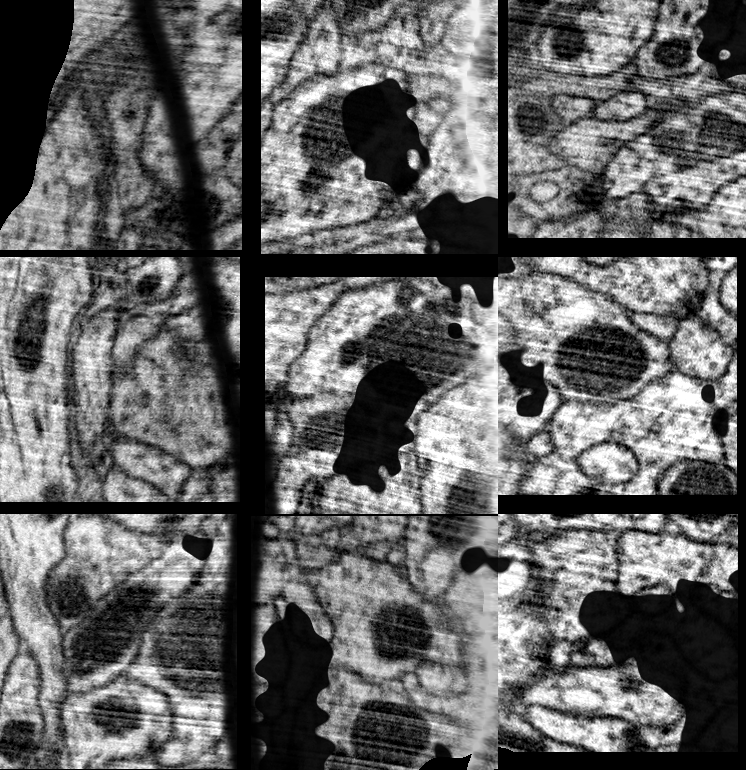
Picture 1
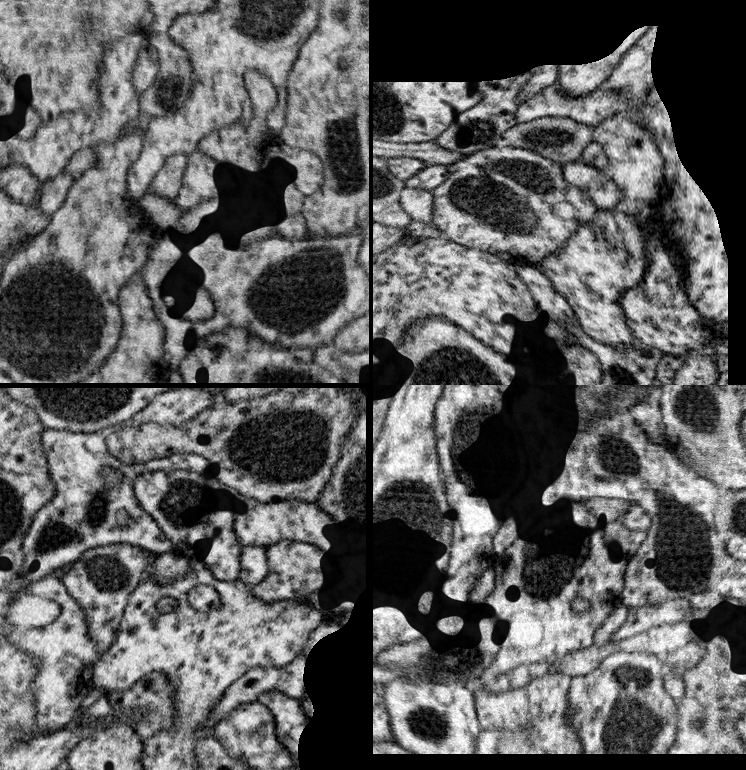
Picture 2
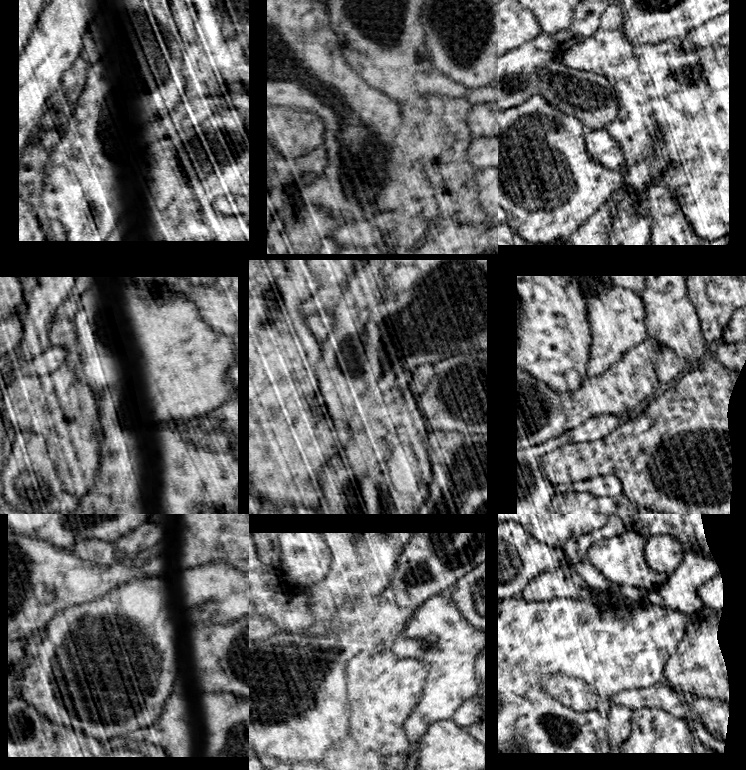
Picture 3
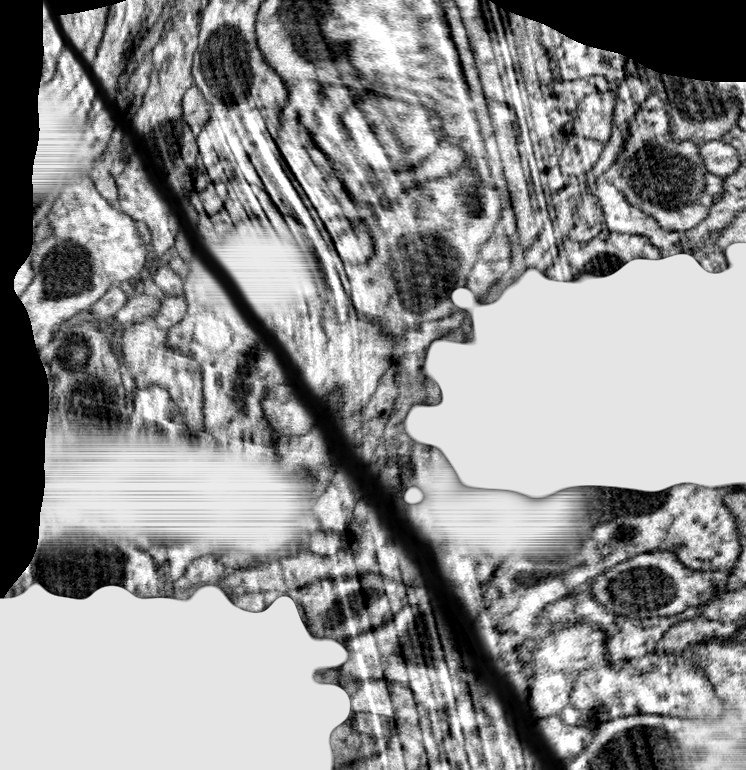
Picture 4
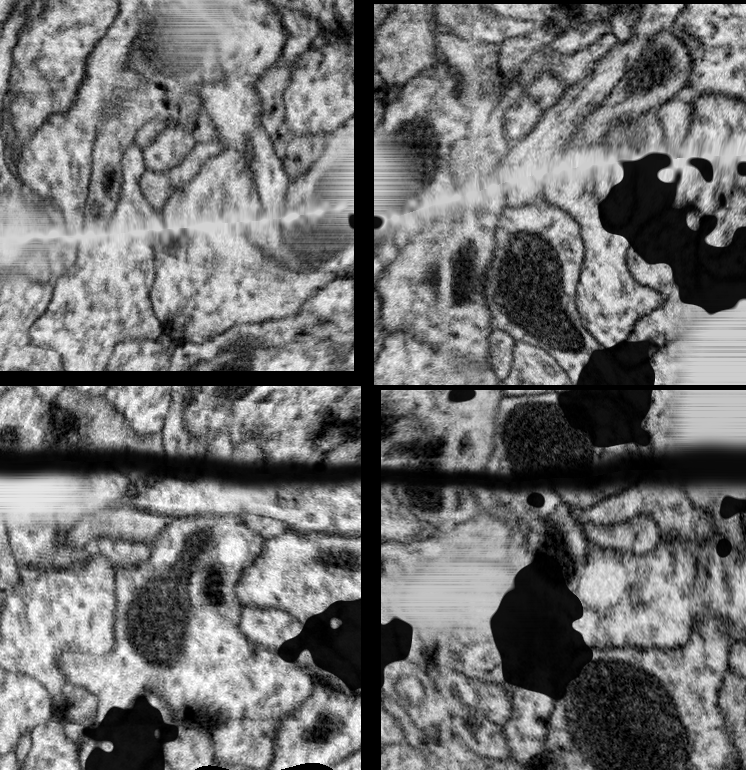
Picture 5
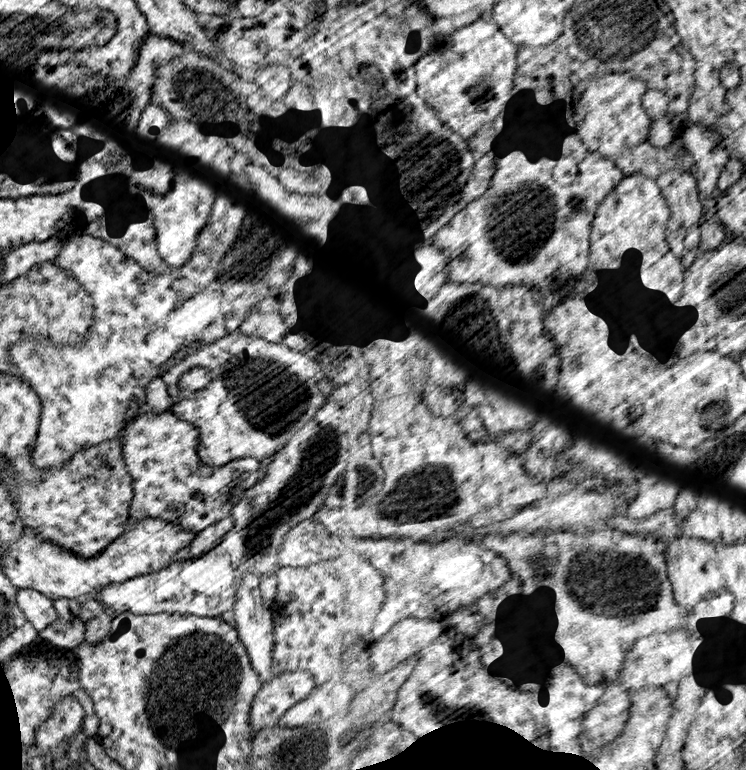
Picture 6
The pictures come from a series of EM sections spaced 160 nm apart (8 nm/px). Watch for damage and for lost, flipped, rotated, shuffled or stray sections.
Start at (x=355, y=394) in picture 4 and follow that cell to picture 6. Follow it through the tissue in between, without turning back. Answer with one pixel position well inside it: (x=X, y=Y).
(x=536, y=220)

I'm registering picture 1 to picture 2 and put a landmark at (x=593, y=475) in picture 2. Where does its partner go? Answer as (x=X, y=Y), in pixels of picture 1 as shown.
(x=382, y=44)

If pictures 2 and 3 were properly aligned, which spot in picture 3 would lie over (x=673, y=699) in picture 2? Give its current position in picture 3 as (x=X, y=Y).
(x=329, y=338)

